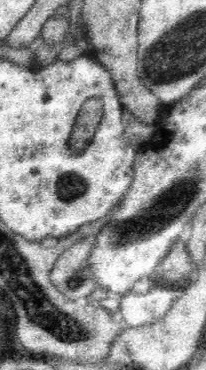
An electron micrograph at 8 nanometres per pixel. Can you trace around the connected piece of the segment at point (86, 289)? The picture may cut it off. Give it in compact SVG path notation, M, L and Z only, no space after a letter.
M83 237L59 256L49 274L55 287L67 299L81 302L84 296L89 296L97 288L97 279L89 263L93 246L95 237Z

